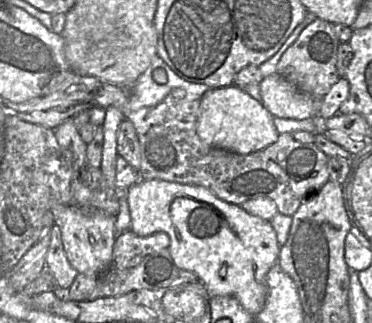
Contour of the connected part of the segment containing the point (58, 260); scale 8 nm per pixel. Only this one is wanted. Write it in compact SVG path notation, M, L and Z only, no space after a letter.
M54 223L49 229L50 244L46 256L46 264L60 289L67 290L78 271L70 264L65 253L60 228Z

